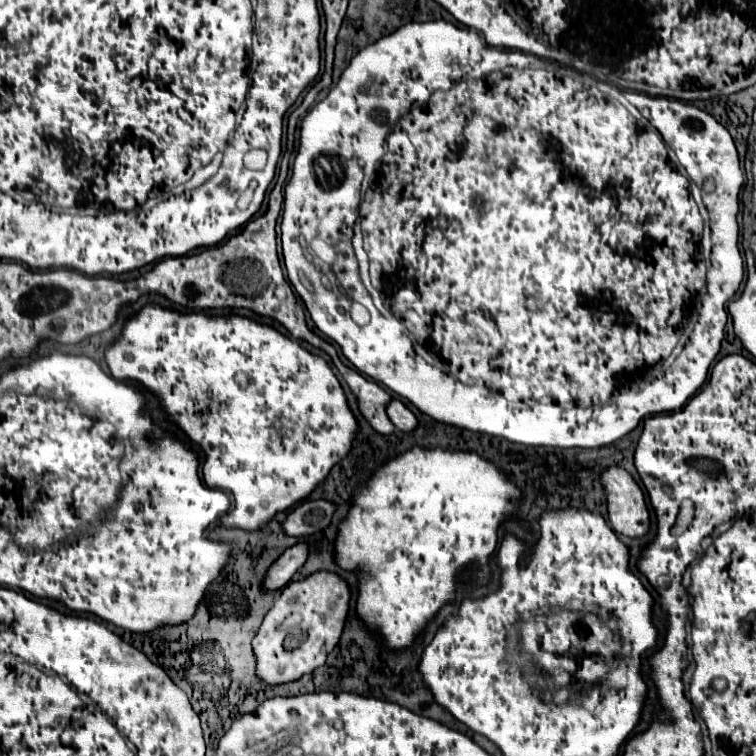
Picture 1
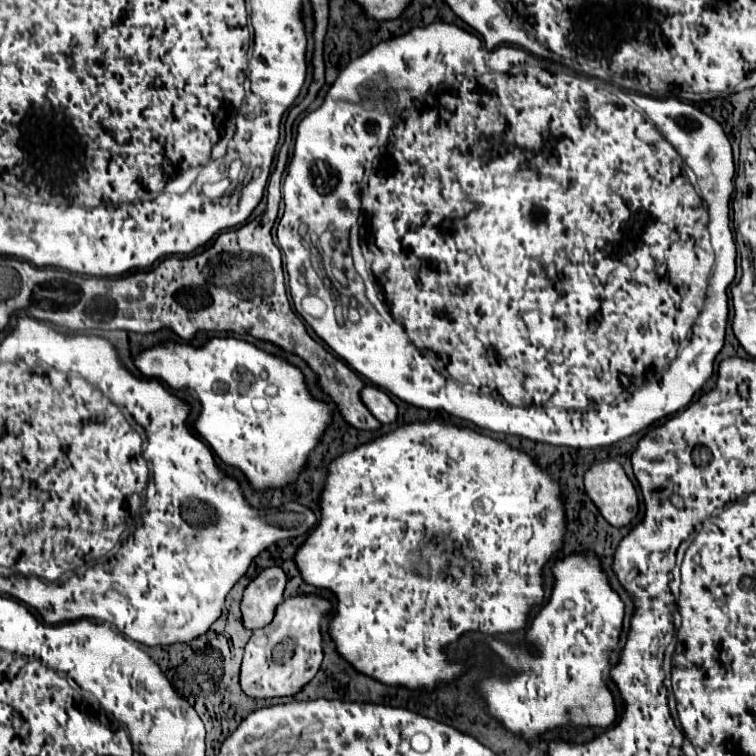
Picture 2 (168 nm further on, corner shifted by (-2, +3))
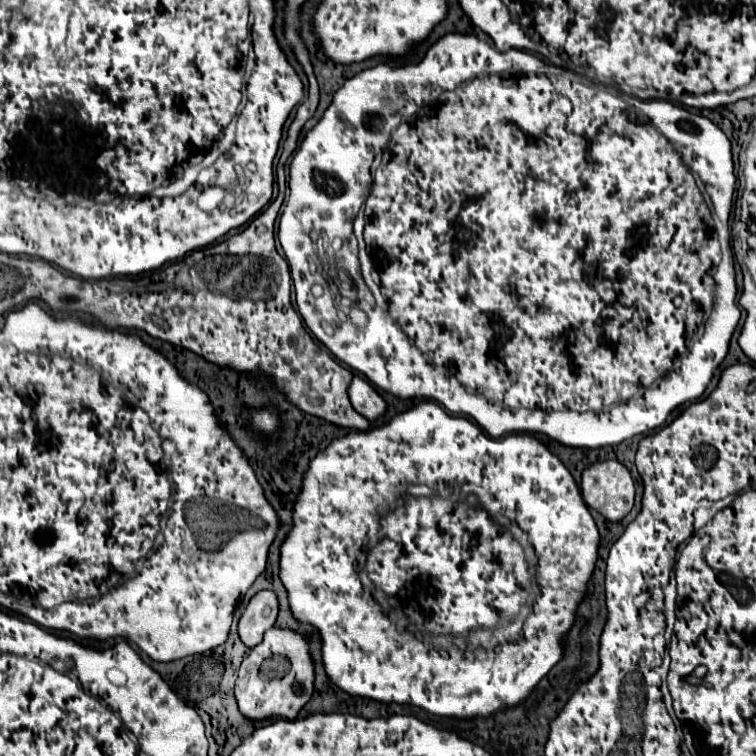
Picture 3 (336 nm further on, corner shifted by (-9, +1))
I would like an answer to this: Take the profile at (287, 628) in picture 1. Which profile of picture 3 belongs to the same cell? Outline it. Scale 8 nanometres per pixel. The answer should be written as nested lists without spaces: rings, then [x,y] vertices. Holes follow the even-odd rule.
[[[288,629],[266,631],[260,645],[256,645],[240,665],[236,679],[236,703],[240,713],[250,721],[264,721],[268,717],[296,719],[298,711],[308,703],[314,691],[314,665],[308,653],[308,641]]]

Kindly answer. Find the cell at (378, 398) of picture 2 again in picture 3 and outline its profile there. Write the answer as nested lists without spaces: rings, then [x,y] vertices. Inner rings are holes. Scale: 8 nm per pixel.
[[[354,375],[350,387],[348,387],[348,397],[352,407],[364,415],[368,421],[378,419],[384,411],[386,411],[386,403],[384,399],[376,393],[376,389],[362,377]]]

